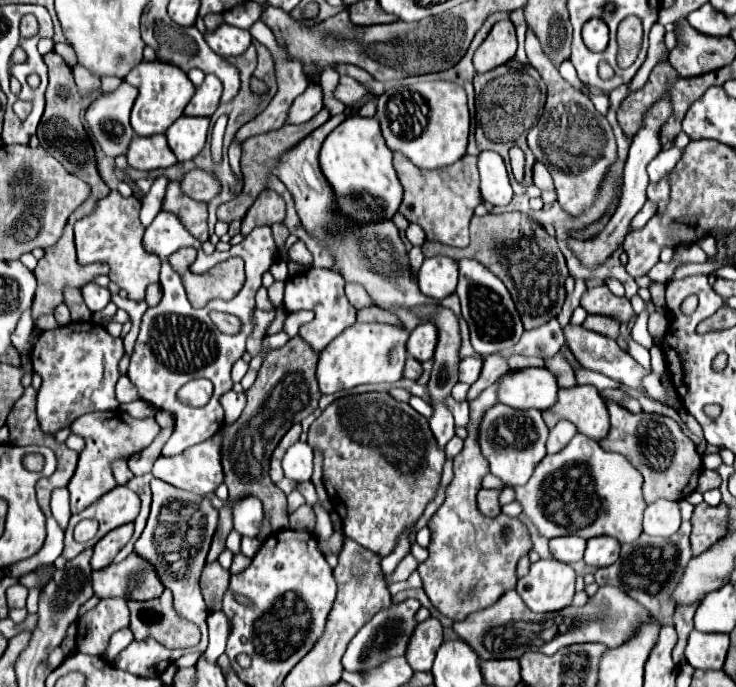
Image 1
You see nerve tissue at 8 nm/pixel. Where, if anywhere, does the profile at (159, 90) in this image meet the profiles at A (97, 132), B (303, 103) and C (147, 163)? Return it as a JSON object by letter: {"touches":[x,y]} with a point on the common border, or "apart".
{"A":{"touches":[133,104]},"B":"apart","C":{"touches":[149,135]}}

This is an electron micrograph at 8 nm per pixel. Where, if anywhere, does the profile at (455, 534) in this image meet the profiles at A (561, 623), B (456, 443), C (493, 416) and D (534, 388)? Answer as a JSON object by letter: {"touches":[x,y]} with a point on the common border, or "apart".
{"A":{"touches":[485,607]},"B":{"touches":[460,452]},"C":{"touches":[476,437]},"D":{"touches":[496,392]}}

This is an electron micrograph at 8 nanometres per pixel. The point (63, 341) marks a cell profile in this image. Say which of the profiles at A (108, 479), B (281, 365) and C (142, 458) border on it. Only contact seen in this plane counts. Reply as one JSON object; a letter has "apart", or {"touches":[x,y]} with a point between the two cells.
{"A":{"touches":[93,411]},"B":"apart","C":"apart"}

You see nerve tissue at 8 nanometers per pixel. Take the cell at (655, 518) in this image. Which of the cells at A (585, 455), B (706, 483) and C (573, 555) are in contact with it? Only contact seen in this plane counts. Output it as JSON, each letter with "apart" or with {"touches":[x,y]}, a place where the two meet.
{"A":{"touches":[642,517]},"B":"apart","C":"apart"}

